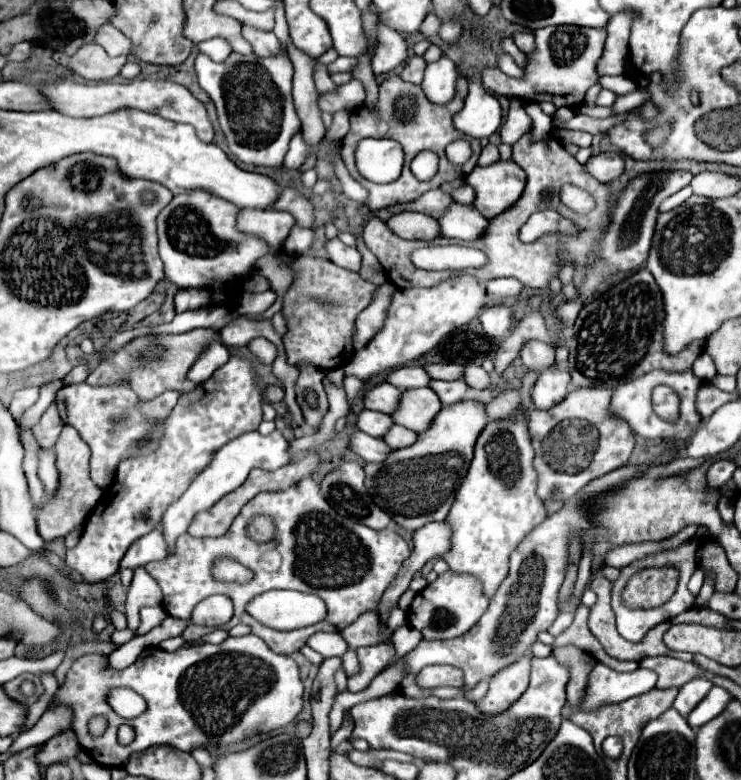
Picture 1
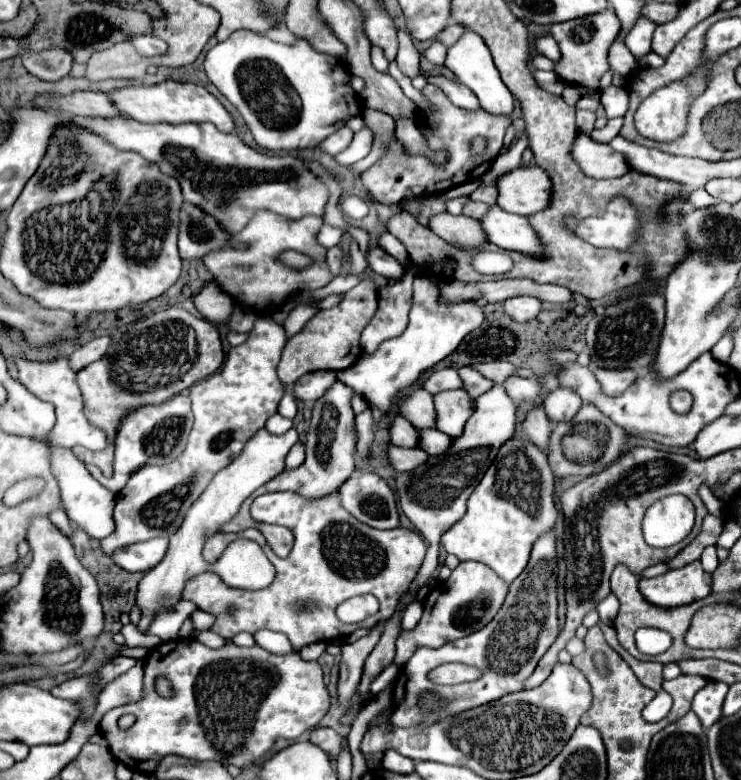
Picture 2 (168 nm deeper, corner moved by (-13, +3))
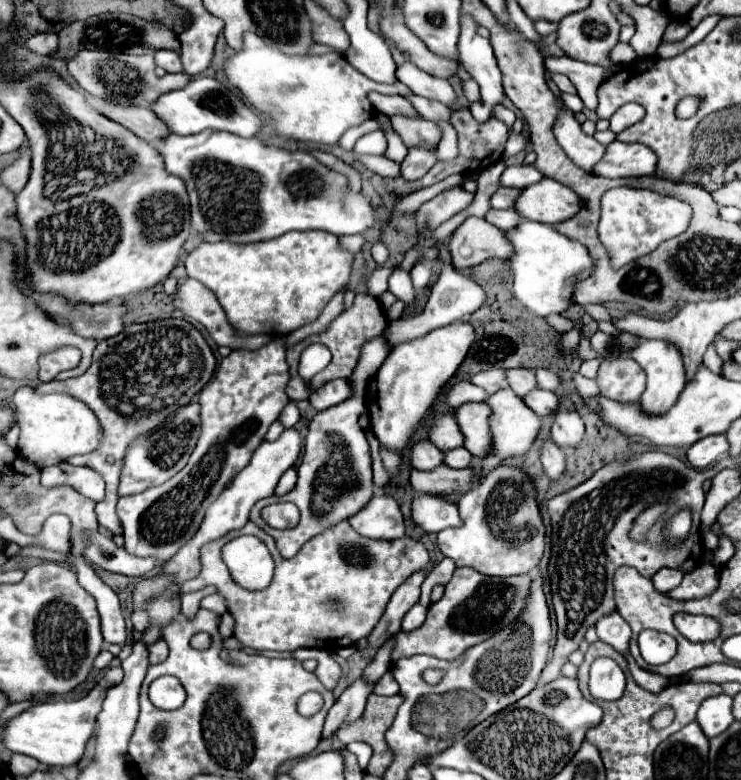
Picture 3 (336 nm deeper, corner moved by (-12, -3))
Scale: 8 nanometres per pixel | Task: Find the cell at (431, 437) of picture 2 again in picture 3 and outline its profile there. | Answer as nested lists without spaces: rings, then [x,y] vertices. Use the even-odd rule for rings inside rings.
[[[453,449],[451,453],[445,453],[445,465],[453,469],[467,469],[473,461],[473,455],[467,449]]]

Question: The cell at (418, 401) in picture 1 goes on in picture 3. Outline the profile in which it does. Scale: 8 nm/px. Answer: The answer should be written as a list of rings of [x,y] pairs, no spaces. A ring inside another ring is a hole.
[[[467,403],[455,411],[455,417],[465,435],[465,449],[473,457],[485,459],[491,453],[491,407],[487,403]]]

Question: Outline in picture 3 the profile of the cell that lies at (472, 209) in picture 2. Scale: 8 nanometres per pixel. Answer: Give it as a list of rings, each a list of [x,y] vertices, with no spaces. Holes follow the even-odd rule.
[[[491,209],[491,211],[487,213],[487,221],[507,233],[509,229],[515,229],[515,227],[523,221],[523,217],[521,217],[519,213],[515,213],[515,209],[507,209],[507,211]]]

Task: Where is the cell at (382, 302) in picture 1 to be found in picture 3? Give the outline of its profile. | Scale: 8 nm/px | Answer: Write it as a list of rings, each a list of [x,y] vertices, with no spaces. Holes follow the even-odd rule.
[[[377,337],[375,341],[367,341],[367,345],[363,347],[363,357],[359,359],[355,373],[351,375],[351,381],[355,381],[355,397],[351,397],[351,401],[345,401],[343,405],[337,405],[335,409],[325,409],[325,411],[317,413],[313,417],[313,421],[309,423],[309,433],[305,437],[305,451],[303,451],[303,459],[299,465],[299,479],[297,479],[295,489],[283,497],[273,495],[269,499],[263,499],[251,509],[250,520],[261,525],[263,523],[261,509],[267,505],[273,505],[279,501],[291,501],[299,507],[301,519],[293,529],[277,530],[267,523],[263,527],[263,531],[267,531],[271,537],[275,537],[279,553],[287,559],[295,557],[297,551],[315,535],[319,535],[325,529],[337,525],[339,521],[345,521],[345,519],[353,517],[355,513],[359,513],[363,509],[363,505],[367,505],[371,501],[371,497],[375,495],[375,487],[371,481],[373,475],[371,475],[369,443],[365,439],[365,431],[359,427],[357,421],[365,413],[367,379],[371,379],[373,373],[381,367],[387,353],[389,353],[389,349],[387,349],[387,345],[383,345],[381,337]],[[333,439],[337,439],[337,445],[331,443]],[[327,461],[329,461],[329,497],[325,495],[323,499],[319,499],[321,503],[315,503],[315,481],[317,481],[317,475],[321,473],[321,469],[327,465]]]

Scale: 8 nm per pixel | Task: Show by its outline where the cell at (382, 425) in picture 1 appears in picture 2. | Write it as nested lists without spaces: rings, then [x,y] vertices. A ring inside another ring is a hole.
[[[396,415],[390,423],[390,441],[400,447],[416,447],[418,445],[418,431],[404,419],[402,415]]]

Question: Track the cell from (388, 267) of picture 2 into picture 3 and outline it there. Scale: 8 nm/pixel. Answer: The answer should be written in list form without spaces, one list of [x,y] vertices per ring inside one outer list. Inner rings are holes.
[[[395,269],[395,273],[389,277],[389,291],[397,297],[397,299],[401,299],[405,305],[415,305],[415,301],[417,301],[417,293],[415,293],[415,289],[413,289],[413,285],[411,285],[411,277],[409,277],[409,273],[407,271],[403,271],[403,269]]]

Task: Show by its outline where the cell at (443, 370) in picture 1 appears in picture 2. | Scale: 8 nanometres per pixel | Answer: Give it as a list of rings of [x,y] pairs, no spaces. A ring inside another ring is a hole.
[[[492,361],[492,363],[474,363],[470,365],[472,369],[476,369],[478,373],[482,373],[486,379],[494,381],[494,383],[504,383],[506,377],[514,375],[516,367],[512,363],[506,363],[506,361]]]

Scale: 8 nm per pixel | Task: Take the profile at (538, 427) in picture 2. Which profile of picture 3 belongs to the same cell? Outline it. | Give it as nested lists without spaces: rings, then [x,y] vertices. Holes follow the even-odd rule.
[[[547,441],[543,445],[541,463],[543,463],[543,469],[549,479],[555,481],[565,473],[565,457],[567,457],[567,453],[563,453],[563,449],[559,449],[553,441]]]

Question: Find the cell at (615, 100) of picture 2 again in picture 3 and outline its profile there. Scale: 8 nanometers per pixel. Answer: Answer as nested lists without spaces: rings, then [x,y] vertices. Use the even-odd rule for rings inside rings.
[[[625,103],[623,107],[619,107],[613,117],[609,119],[609,129],[613,133],[621,133],[623,129],[635,125],[637,121],[641,121],[645,117],[645,109],[639,103]]]

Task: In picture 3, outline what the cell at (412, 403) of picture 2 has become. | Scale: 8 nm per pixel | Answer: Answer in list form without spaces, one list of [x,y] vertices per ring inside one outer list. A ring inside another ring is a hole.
[[[435,415],[429,439],[441,451],[463,447],[463,433],[461,433],[461,429],[459,429],[453,415]]]

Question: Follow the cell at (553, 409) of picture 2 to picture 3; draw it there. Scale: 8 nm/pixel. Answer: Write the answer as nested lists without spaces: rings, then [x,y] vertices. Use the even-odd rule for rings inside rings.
[[[557,411],[555,423],[551,427],[551,439],[561,449],[575,449],[585,435],[585,425],[575,411]]]

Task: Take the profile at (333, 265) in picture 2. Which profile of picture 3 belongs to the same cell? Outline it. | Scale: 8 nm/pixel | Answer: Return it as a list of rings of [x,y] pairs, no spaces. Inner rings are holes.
[[[347,235],[347,237],[339,237],[339,239],[341,239],[343,247],[345,249],[351,249],[353,253],[357,253],[363,247],[363,243],[365,243],[365,237],[363,235]]]

